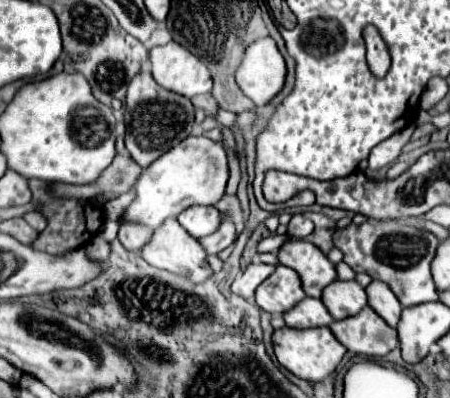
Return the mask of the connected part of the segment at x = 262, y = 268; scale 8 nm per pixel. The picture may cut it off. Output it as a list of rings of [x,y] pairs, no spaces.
[[[250,264],[232,284],[232,292],[246,298],[248,302],[254,300],[256,288],[274,272],[276,266],[272,264]]]

